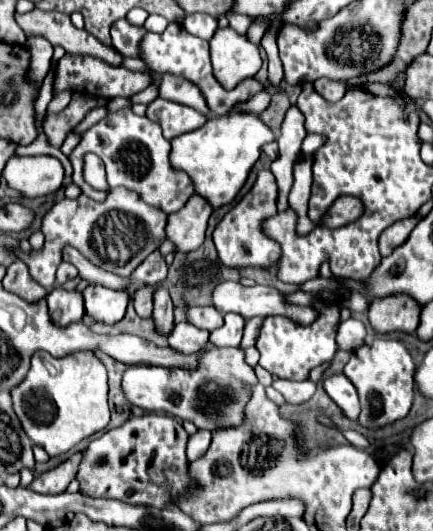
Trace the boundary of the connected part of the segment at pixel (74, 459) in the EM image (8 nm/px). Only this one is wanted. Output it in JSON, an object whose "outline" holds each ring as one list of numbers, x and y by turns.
{"outline":[[80,453,72,455,68,461,58,465,56,469,50,469,46,473,36,477,30,485,30,489,40,494,59,494,64,493,68,483,76,475,76,467,80,463]]}

